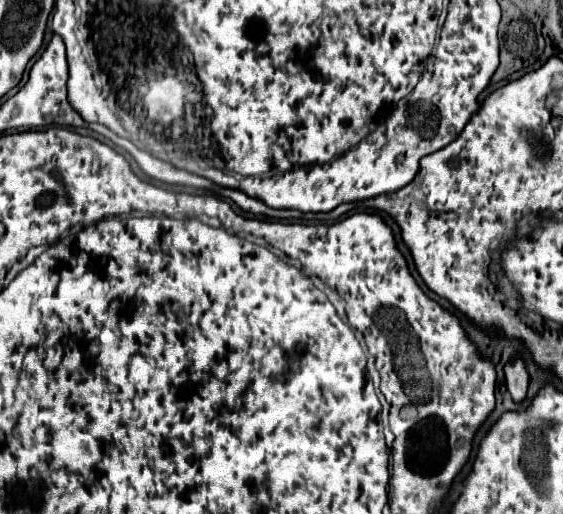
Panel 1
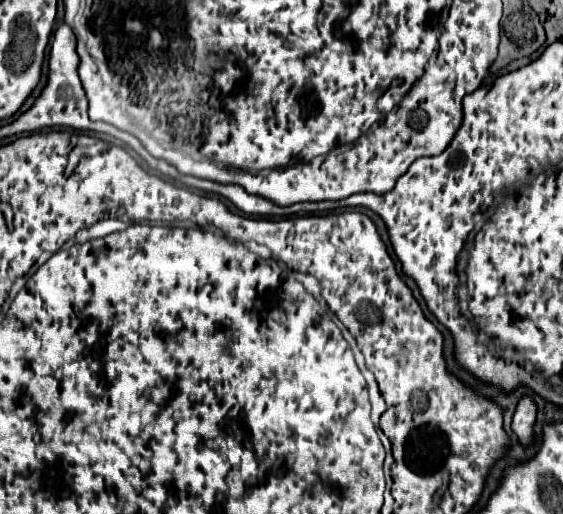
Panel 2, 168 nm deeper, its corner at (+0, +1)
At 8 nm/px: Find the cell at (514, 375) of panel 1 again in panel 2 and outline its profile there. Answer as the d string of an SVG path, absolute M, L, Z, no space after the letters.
M523 395L517 403L515 415L513 415L513 433L519 437L519 441L523 445L531 443L533 439L533 423L535 423L535 415L537 415L537 407L533 403L533 399L529 395Z

